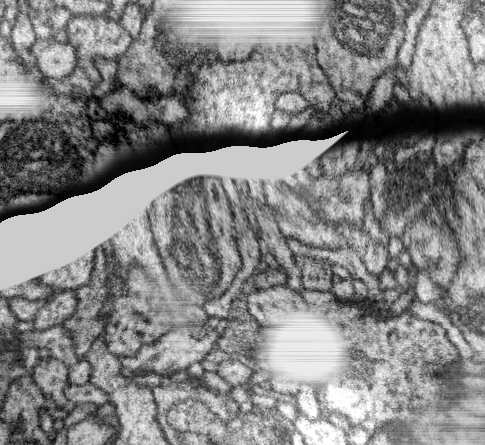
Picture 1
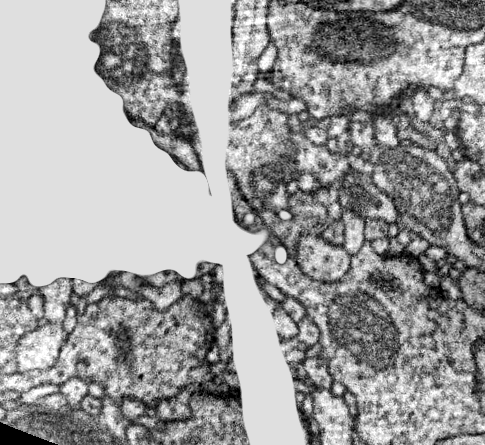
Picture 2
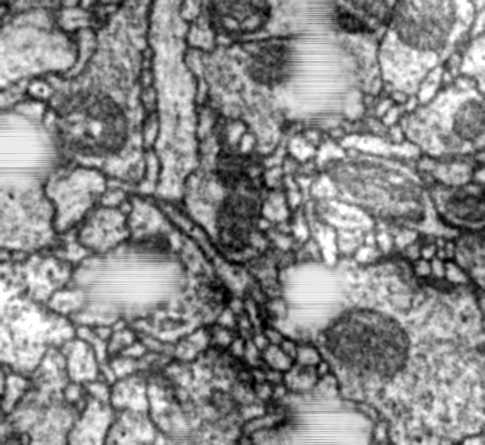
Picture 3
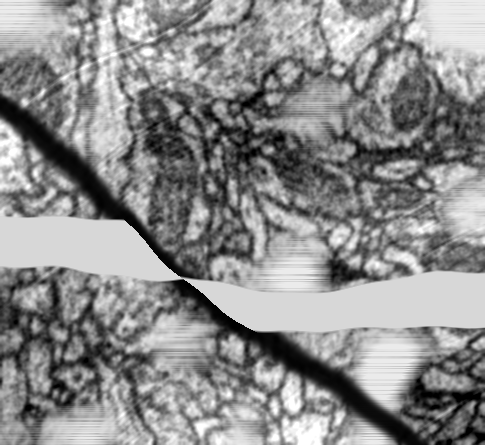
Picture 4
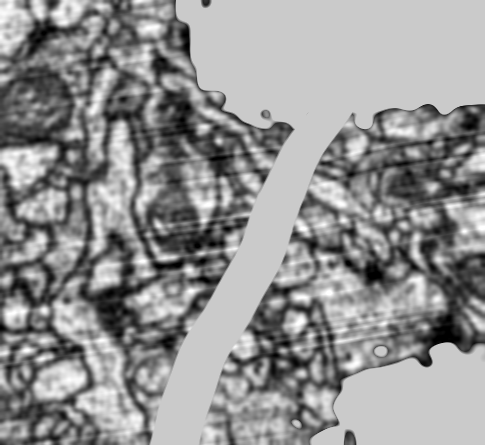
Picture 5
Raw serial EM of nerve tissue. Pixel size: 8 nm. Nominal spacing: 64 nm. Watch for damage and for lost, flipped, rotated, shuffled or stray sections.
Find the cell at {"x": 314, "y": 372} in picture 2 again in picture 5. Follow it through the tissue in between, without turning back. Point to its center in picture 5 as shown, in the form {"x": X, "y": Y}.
{"x": 317, "y": 367}

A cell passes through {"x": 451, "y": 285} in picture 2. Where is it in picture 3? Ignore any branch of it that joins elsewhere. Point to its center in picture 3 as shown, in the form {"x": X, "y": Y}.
{"x": 454, "y": 275}

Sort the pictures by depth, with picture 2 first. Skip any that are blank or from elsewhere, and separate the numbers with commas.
2, 3, 4, 1, 5

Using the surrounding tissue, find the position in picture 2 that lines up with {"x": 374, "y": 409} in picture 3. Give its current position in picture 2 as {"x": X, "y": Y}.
{"x": 354, "y": 397}

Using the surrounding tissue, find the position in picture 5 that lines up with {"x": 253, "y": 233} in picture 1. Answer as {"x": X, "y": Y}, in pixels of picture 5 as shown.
{"x": 231, "y": 183}

